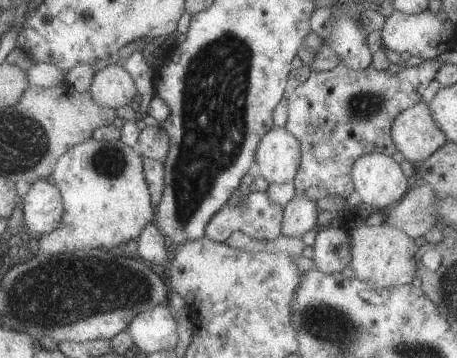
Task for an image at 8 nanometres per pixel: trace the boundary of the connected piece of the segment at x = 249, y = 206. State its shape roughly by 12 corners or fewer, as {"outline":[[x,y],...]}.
{"outline":[[251,187],[243,204],[212,215],[204,235],[224,242],[233,231],[271,241],[282,208]]}

